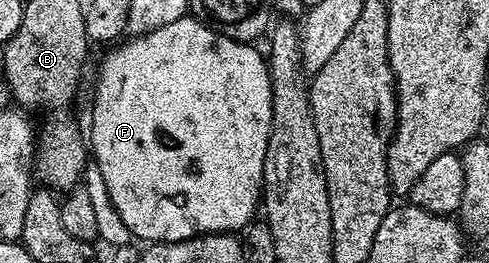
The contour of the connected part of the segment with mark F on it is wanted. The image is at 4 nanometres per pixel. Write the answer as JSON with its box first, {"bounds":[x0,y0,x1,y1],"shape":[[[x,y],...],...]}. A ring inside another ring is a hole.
{"bounds":[88,17,272,245],"shape":[[[193,17],[177,19],[157,27],[147,35],[127,38],[118,46],[113,48],[115,51],[103,61],[98,71],[98,84],[94,87],[94,108],[90,111],[88,147],[92,152],[92,162],[100,169],[100,177],[104,177],[104,185],[108,185],[108,197],[112,197],[116,213],[120,213],[120,221],[128,225],[135,240],[147,239],[145,242],[150,245],[179,243],[185,239],[195,239],[198,235],[238,233],[248,228],[255,218],[254,210],[260,207],[264,157],[268,153],[268,137],[272,129],[270,68],[263,52],[261,55],[257,46],[219,35],[214,28]]]}

